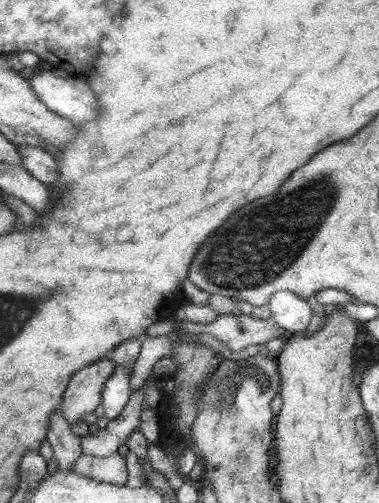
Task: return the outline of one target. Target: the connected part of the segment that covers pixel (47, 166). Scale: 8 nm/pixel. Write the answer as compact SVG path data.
M16 145L19 150L22 167L33 179L46 185L54 185L58 176L58 167L53 156L39 147Z

